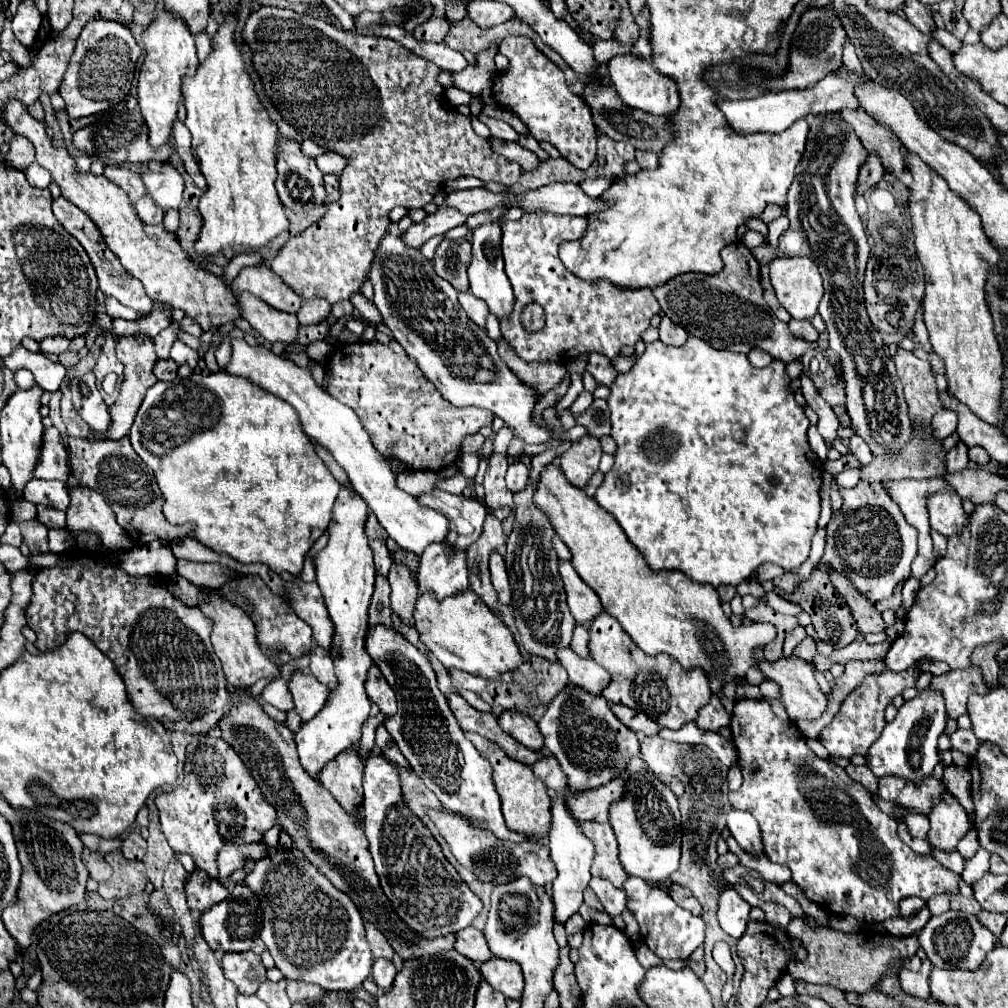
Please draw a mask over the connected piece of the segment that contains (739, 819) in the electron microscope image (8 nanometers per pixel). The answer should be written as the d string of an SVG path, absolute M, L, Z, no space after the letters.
M731 810L727 814L727 826L731 830L731 836L737 840L737 844L747 854L751 854L751 856L765 854L759 824L757 824L757 820L751 814L739 812L739 810Z

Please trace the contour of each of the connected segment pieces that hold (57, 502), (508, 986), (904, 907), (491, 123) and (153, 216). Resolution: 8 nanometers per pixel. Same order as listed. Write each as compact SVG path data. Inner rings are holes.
M29 480L23 498L33 502L33 504L43 504L49 506L53 504L57 510L65 510L69 506L69 492L65 488L65 482L59 480Z
M491 958L487 964L481 964L481 976L505 998L519 1000L523 992L523 974L517 964L511 964L507 960Z
M905 898L905 900L899 902L899 916L909 918L909 916L917 914L923 906L925 906L925 902L919 900L919 898Z
M479 116L487 126L489 126L489 130L491 130L491 134L495 136L495 138L507 138L507 140L519 140L519 132L513 128L513 126L509 126L507 122L501 122L501 120L493 120L493 118L487 118L487 116Z
M143 196L137 204L135 204L135 210L139 214L139 218L145 222L145 224L161 224L163 222L163 210L161 208L155 208L155 204L151 204L151 198L149 196Z

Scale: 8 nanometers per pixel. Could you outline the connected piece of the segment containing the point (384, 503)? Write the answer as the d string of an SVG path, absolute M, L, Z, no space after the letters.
M233 340L233 356L224 370L251 380L263 390L289 402L297 410L305 434L333 454L339 466L347 472L351 486L367 500L369 510L379 518L381 526L401 548L421 556L423 550L433 542L447 546L449 520L443 514L421 506L415 496L409 496L397 486L397 474L391 470L389 460L375 450L357 414L349 406L329 396L321 386L317 386L307 370L295 366L291 360L273 354L263 346L253 348L245 340Z

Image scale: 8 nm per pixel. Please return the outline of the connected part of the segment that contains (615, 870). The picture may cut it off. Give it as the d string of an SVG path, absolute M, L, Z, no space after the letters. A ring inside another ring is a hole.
M581 822L581 828L593 840L597 850L591 874L595 878L609 880L615 888L621 890L623 882L627 880L627 874L617 858L619 852L617 852L617 840L613 828L609 824L599 824L599 822Z

